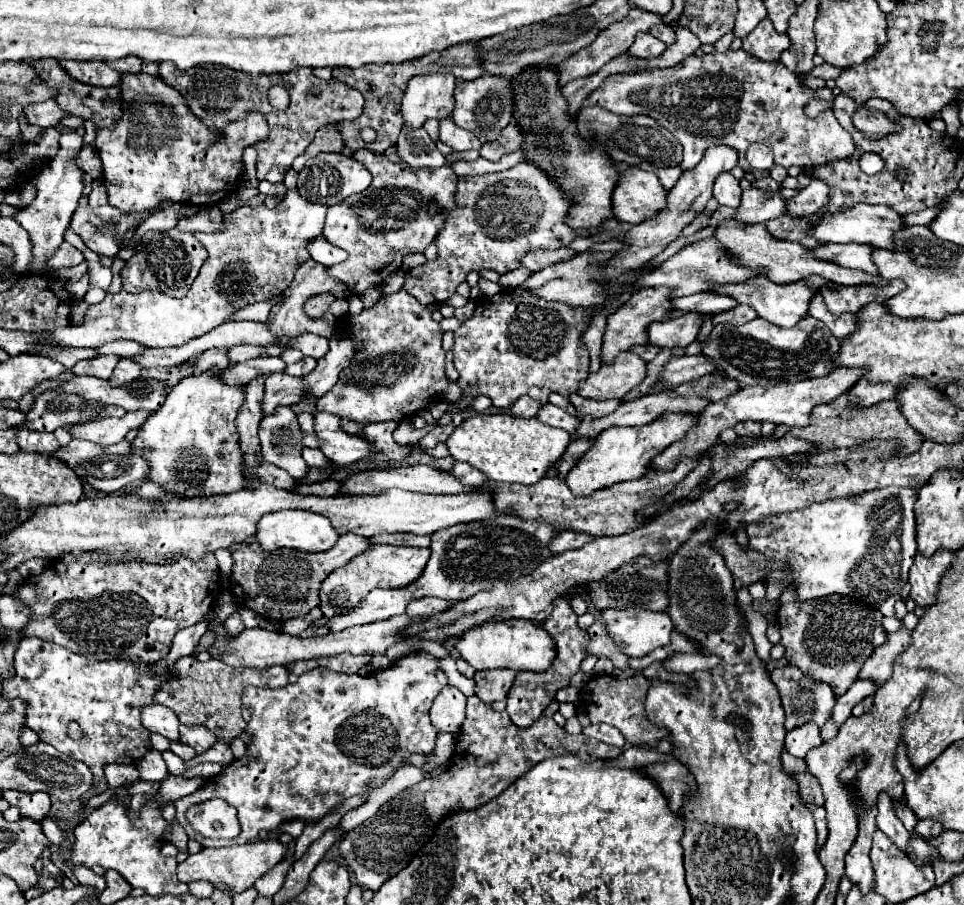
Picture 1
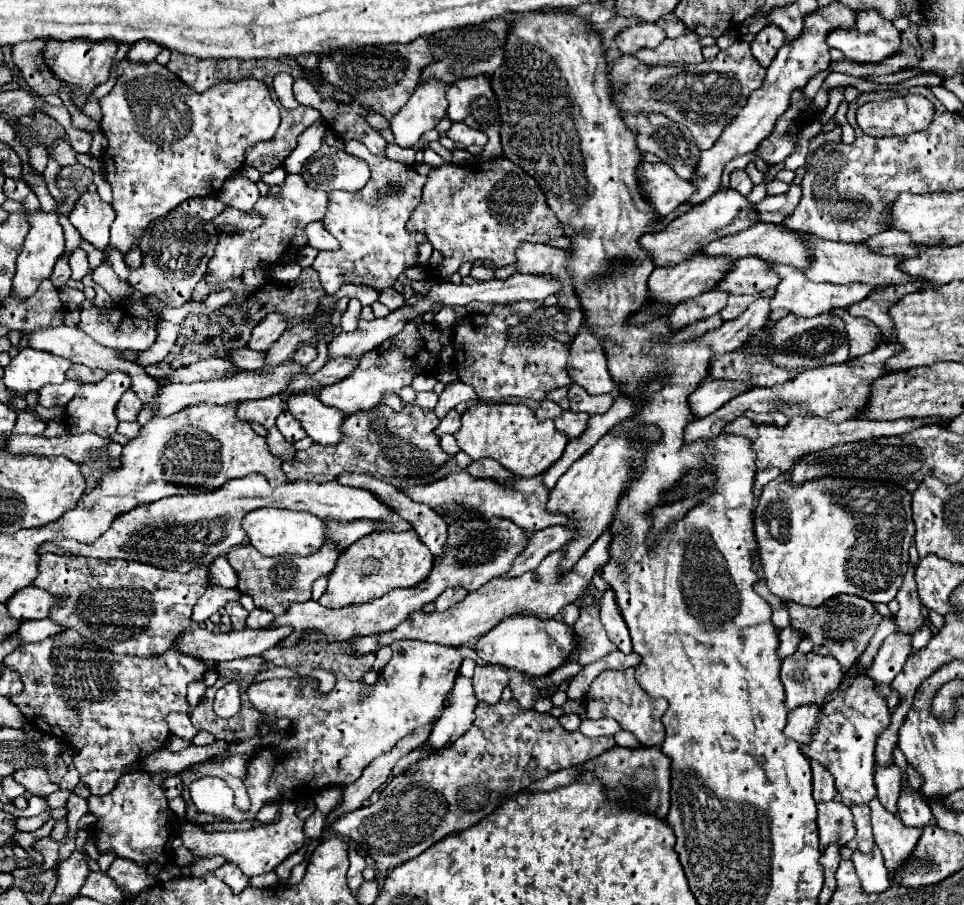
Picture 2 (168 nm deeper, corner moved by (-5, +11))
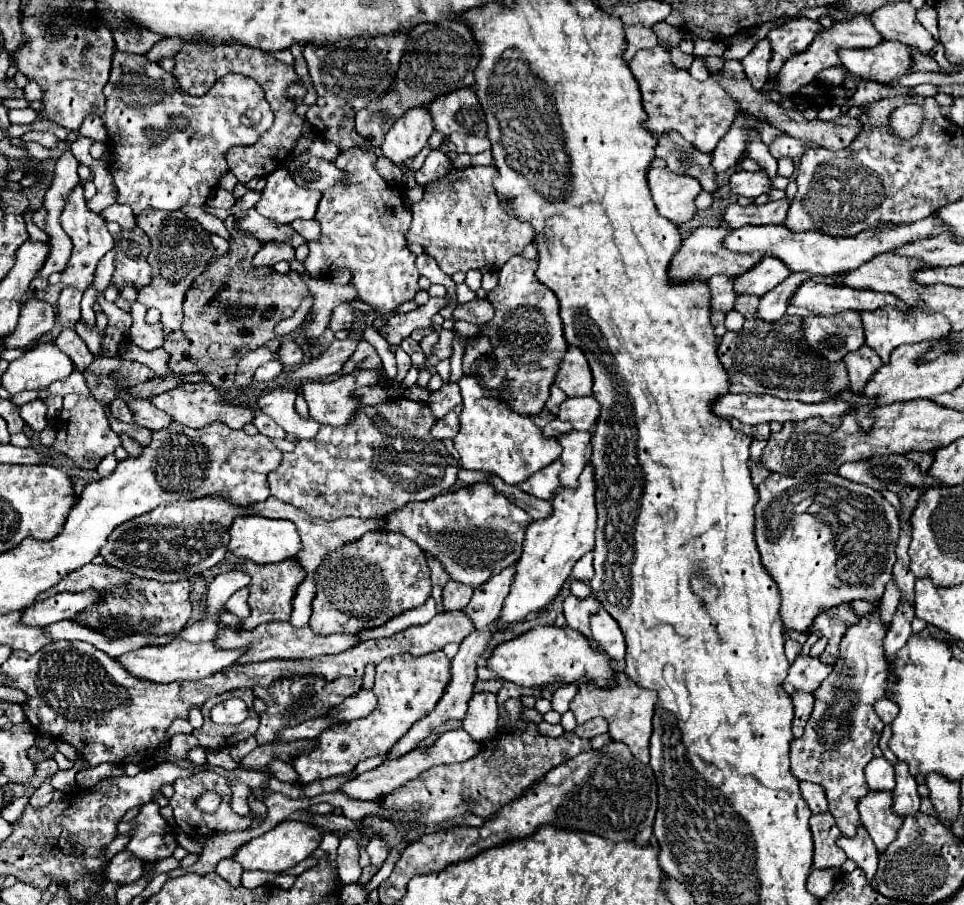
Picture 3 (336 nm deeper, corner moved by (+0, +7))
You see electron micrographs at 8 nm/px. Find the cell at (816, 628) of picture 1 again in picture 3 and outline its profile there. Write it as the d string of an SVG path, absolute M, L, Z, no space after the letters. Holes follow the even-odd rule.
M839 604L833 606L829 610L823 610L815 616L813 628L817 628L827 640L827 648L825 652L819 656L819 660L823 664L835 664L839 658L839 642L843 638L843 632L847 630L847 626L857 622L857 614L851 610L849 604Z

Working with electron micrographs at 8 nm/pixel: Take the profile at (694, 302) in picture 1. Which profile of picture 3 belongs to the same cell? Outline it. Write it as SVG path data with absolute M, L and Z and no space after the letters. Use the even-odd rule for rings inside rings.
M765 256L763 262L741 274L739 278L733 280L735 292L737 294L753 294L753 296L763 296L769 290L773 290L779 282L783 282L791 270L779 262L779 258Z

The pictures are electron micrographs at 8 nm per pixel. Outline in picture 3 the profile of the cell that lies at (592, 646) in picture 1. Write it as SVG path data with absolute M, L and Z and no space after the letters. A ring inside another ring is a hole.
M569 594L569 596L565 598L565 604L563 604L563 608L565 608L565 618L567 618L567 626L573 628L573 630L577 630L577 632L581 632L585 638L589 638L589 642L591 642L595 648L597 648L597 642L591 638L589 618L599 610L599 606L601 606L601 602L595 600L593 594L591 594L589 598L583 598L583 600L579 600L579 598L575 598L573 594Z

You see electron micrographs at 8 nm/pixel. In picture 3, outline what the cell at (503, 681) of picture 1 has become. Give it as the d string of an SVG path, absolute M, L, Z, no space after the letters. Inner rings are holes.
M473 694L469 710L463 720L463 730L475 740L483 742L497 734L497 696L495 694Z

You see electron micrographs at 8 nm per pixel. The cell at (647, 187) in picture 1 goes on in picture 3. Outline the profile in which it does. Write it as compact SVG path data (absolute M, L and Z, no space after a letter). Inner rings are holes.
M651 168L649 188L663 218L683 224L695 216L695 196L701 192L701 184L695 178L675 174L669 168Z

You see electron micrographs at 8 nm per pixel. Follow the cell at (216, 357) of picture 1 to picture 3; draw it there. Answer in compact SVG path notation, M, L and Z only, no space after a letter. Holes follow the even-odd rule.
M271 360L271 362L265 362L257 372L255 372L255 382L269 382L269 380L275 380L283 370L283 364L279 360Z

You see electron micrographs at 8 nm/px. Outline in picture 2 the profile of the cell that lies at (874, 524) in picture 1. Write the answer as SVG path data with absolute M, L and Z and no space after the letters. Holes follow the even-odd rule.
M780 474L764 486L760 504L754 512L758 556L770 592L782 600L794 600L804 606L820 606L820 602L838 594L854 594L874 604L888 604L898 594L908 570L908 548L916 530L910 504L912 494L888 482L822 478L792 486L792 482Z

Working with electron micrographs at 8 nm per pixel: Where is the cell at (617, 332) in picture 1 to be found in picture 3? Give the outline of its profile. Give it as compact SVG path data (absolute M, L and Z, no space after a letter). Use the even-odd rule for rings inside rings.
M701 226L697 228L681 246L681 250L675 254L673 262L671 262L671 268L669 268L669 274L673 280L689 280L689 278L699 278L699 280L709 280L711 276L715 274L723 274L723 276L729 276L729 278L737 278L739 274L751 270L757 262L763 260L765 254L741 254L741 252L733 252L729 248L723 246L723 240L725 236L731 234L731 228L727 226Z

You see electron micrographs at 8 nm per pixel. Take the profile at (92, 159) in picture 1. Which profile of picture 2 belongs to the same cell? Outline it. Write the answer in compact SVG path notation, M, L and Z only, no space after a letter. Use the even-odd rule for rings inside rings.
M60 140L60 142L54 146L54 150L48 148L48 154L54 154L54 158L56 158L62 166L70 166L70 164L76 164L76 162L78 162L76 150L74 150L66 140Z

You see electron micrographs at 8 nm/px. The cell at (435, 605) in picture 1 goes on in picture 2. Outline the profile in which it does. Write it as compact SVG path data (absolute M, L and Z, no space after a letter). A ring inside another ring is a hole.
M448 588L434 600L434 606L436 606L436 610L446 610L446 608L458 604L466 594L468 592L464 588Z

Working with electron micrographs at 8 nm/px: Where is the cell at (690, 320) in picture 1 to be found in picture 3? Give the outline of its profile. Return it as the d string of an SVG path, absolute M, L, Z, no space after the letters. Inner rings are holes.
M713 276L709 280L709 290L711 290L711 310L719 312L729 312L735 306L737 292L733 290L733 280L725 276Z

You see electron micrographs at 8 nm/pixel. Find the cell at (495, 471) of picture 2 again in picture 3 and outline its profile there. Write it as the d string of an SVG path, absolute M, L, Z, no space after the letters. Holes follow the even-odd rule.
M493 476L493 482L491 482L491 484L495 486L495 490L499 490L499 492L505 494L511 502L515 502L519 508L523 508L533 520L543 520L543 518L547 518L547 516L551 514L551 510L553 510L553 506L551 506L549 500L541 500L541 498L529 496L529 494L525 494L523 490L519 490L517 486L507 486L501 478L495 478L495 476Z

